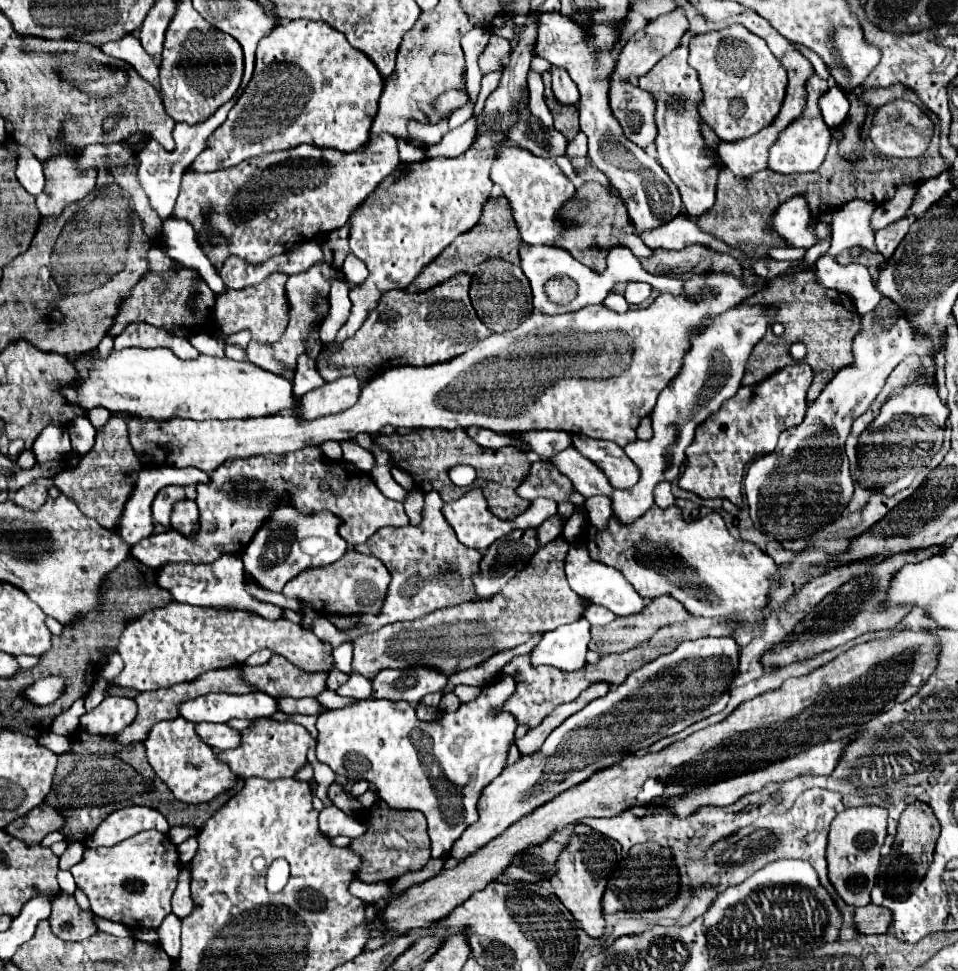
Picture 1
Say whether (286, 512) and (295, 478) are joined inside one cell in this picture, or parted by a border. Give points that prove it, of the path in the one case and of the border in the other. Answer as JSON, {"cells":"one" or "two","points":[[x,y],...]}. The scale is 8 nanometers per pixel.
{"cells":"two","points":[[268,519],[273,511],[273,506],[277,505],[278,499],[285,492],[290,492],[293,495],[295,506],[299,510],[305,510],[307,513]]}

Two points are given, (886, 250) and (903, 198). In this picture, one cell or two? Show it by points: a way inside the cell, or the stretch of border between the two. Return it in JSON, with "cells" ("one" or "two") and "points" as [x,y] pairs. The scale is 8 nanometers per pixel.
{"cells":"two","points":[[875,232],[884,229],[884,227],[891,225],[894,221],[899,221],[905,216]]}

